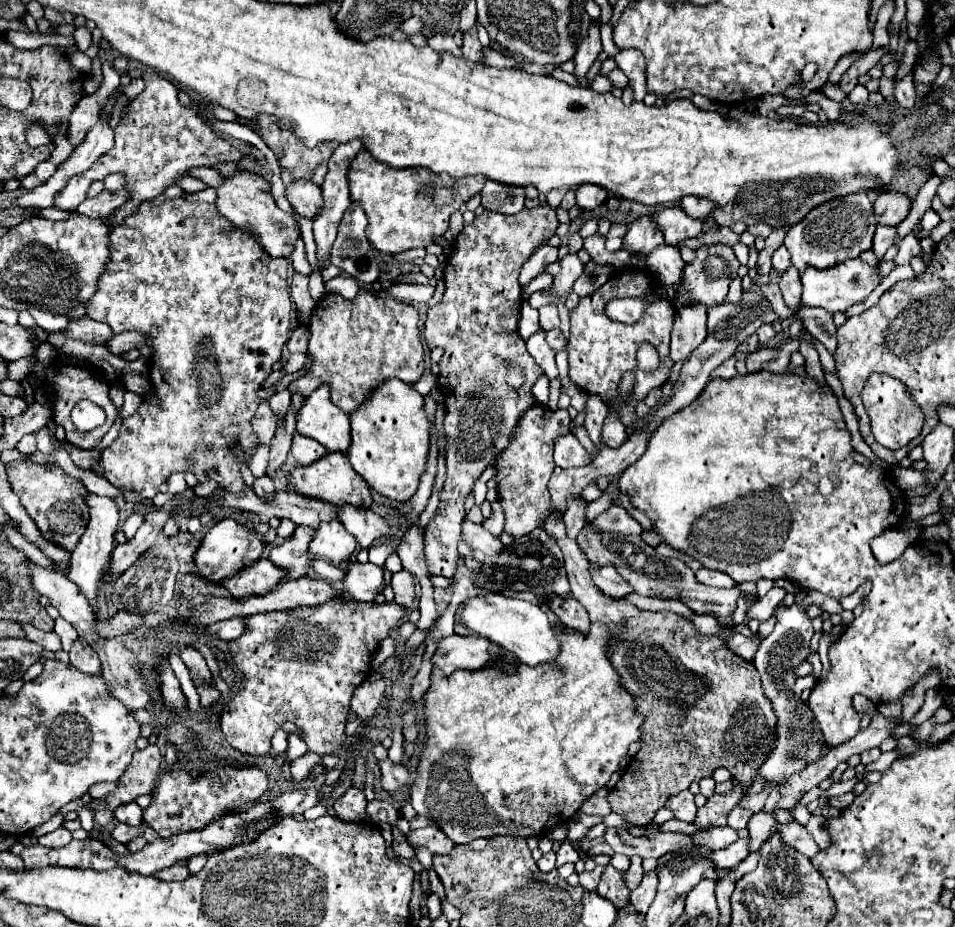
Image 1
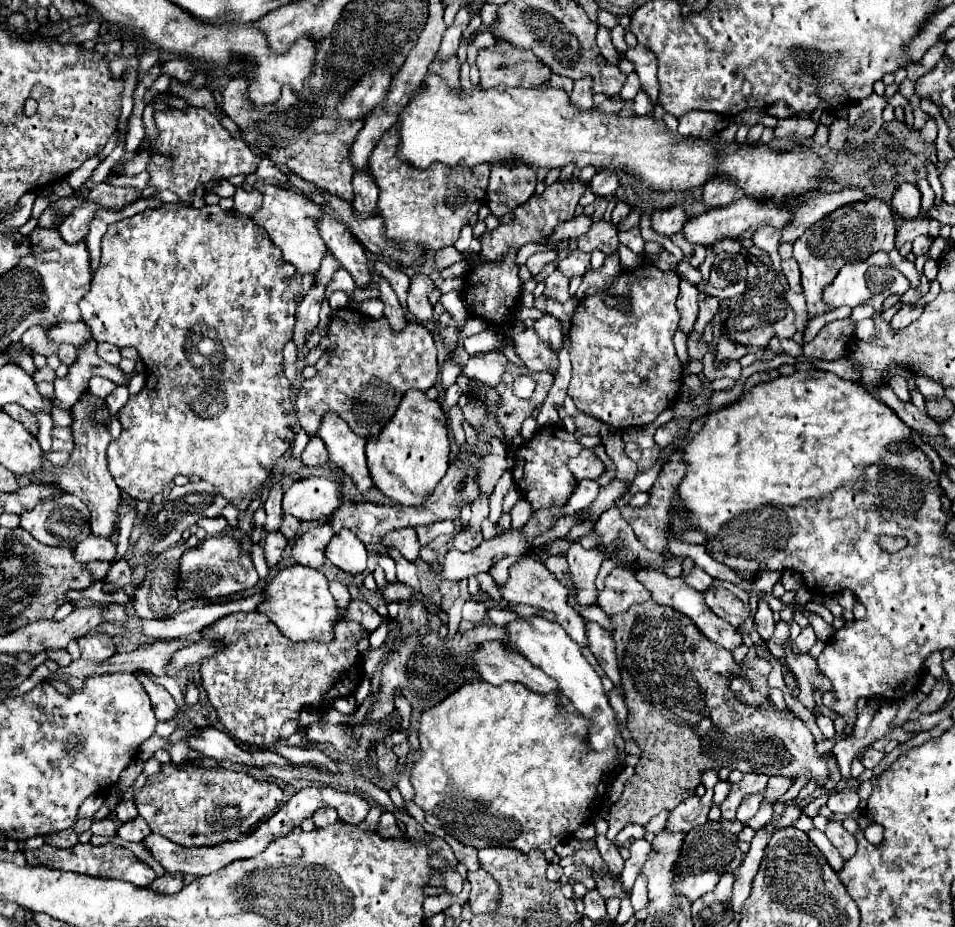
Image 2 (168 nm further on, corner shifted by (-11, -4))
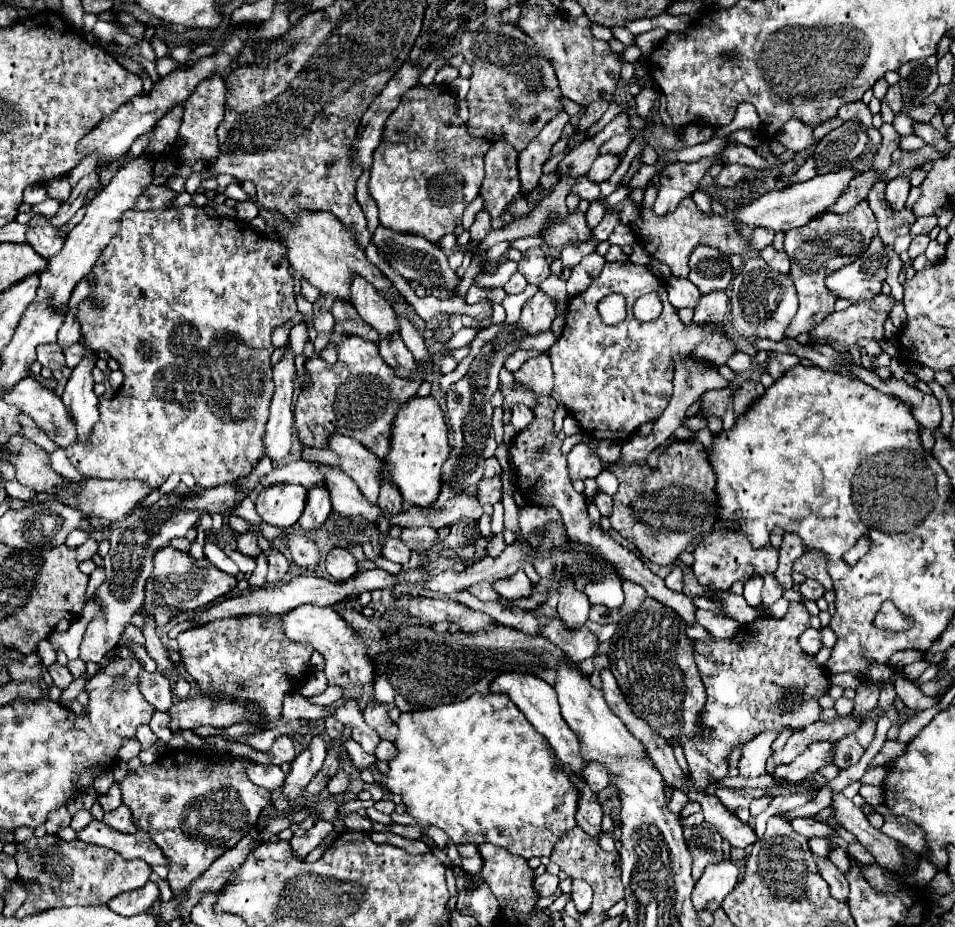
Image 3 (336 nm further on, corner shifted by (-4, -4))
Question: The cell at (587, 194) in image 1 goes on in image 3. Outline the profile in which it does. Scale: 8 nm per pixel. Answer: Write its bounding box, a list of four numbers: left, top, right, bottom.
[587,154,621,184]

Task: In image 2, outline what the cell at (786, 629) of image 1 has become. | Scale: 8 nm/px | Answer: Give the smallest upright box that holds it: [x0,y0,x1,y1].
[796,626,816,654]

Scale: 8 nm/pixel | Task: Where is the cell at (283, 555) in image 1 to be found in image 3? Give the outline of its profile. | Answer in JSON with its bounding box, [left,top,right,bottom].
[299,486,333,530]

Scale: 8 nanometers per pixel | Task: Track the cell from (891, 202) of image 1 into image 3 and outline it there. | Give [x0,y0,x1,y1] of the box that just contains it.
[885,176,911,210]

